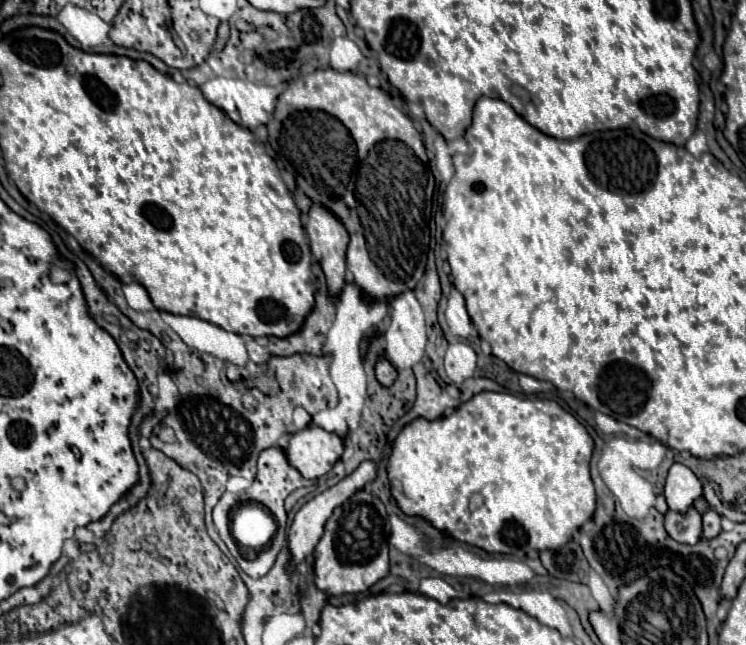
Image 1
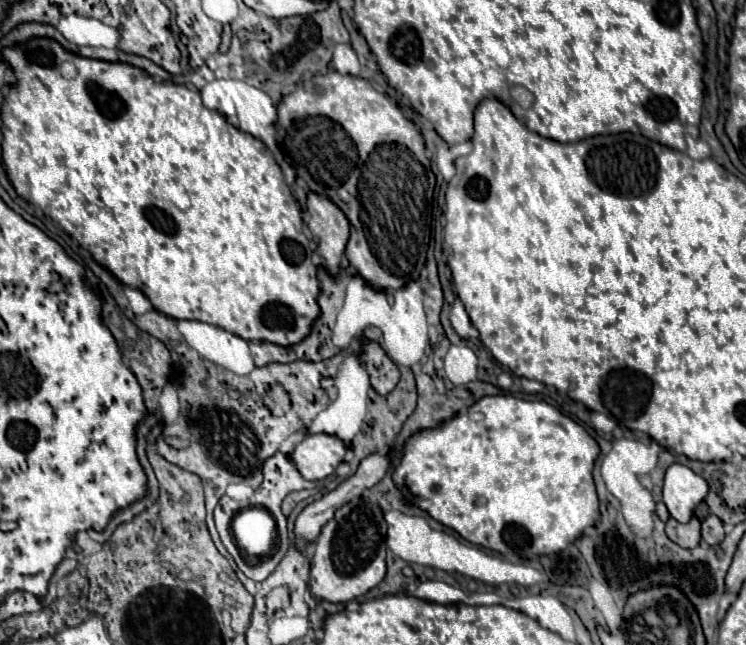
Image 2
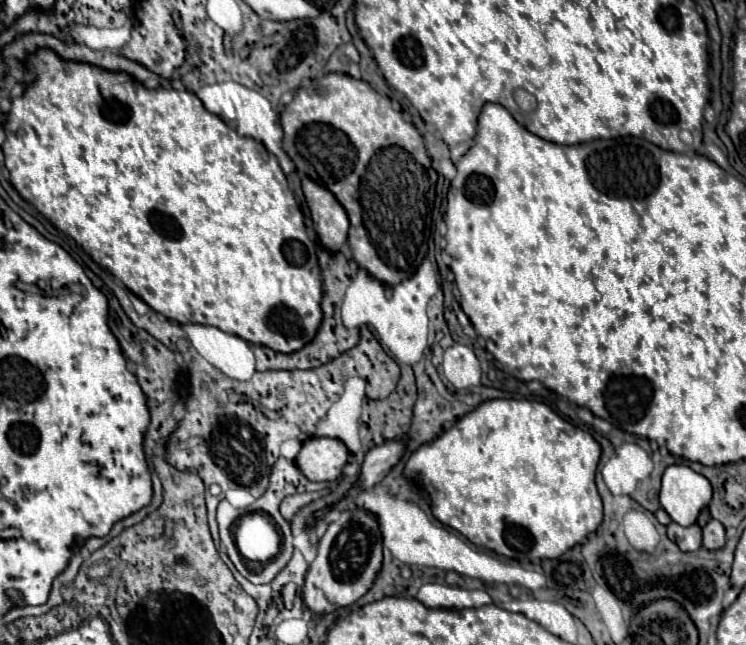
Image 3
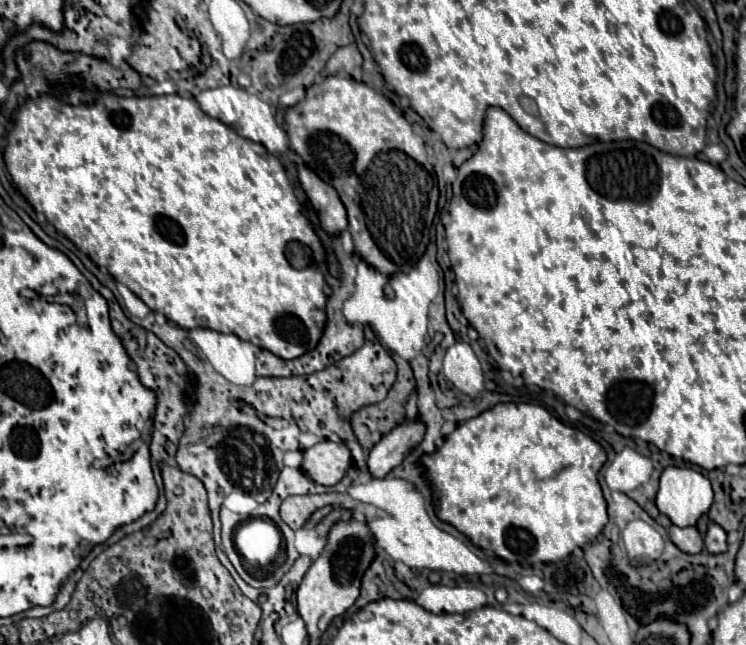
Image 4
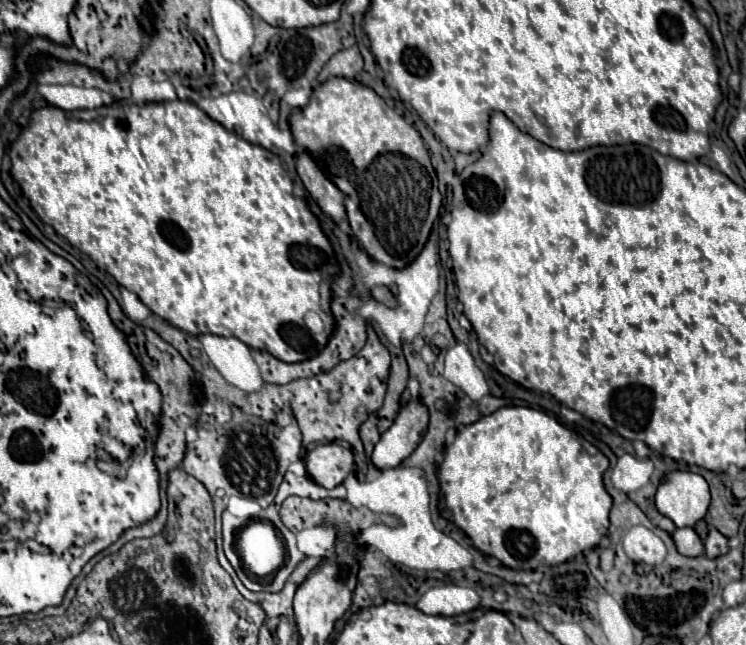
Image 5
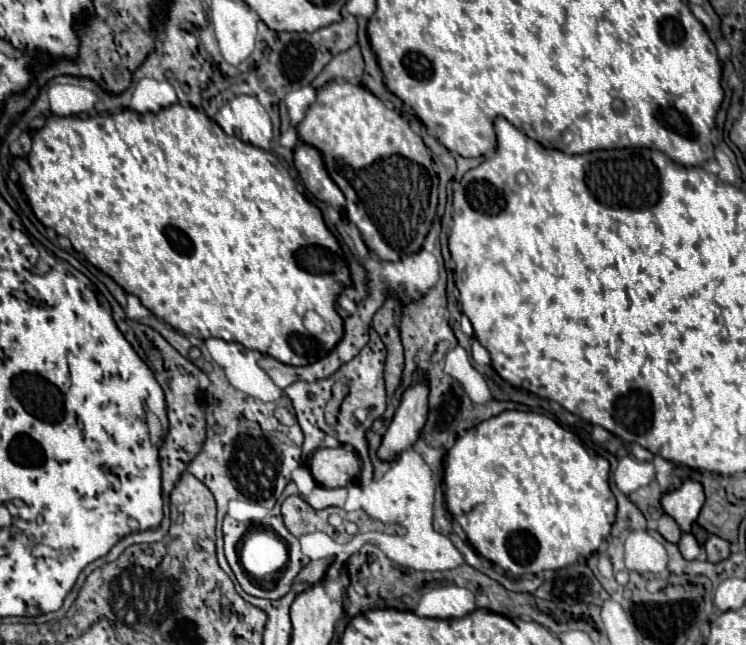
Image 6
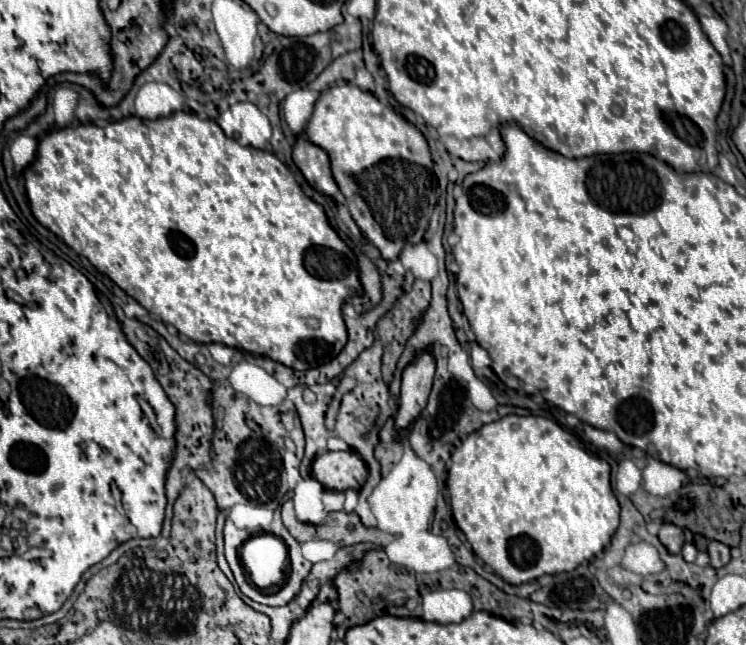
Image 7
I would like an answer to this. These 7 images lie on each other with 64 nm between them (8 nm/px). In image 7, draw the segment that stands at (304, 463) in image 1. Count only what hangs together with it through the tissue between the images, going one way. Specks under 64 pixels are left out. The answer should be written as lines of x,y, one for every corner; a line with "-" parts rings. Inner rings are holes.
322,452
312,462
314,478
328,490
360,490
368,478
368,468
356,452

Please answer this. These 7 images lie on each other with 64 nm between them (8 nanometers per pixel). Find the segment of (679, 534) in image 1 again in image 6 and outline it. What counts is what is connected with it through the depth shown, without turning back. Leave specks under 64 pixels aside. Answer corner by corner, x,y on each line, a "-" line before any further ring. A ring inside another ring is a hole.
682,534
678,542
678,550
686,560
696,560
696,556
700,554
700,546
692,534

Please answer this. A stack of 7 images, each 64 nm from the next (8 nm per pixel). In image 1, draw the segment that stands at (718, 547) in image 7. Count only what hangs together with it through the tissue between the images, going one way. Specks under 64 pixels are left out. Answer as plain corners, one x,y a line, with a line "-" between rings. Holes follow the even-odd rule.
708,510
702,516
702,524
704,524
702,538
706,538
706,540
712,540
712,538
716,538
722,532
722,528
720,528
720,516
714,510

